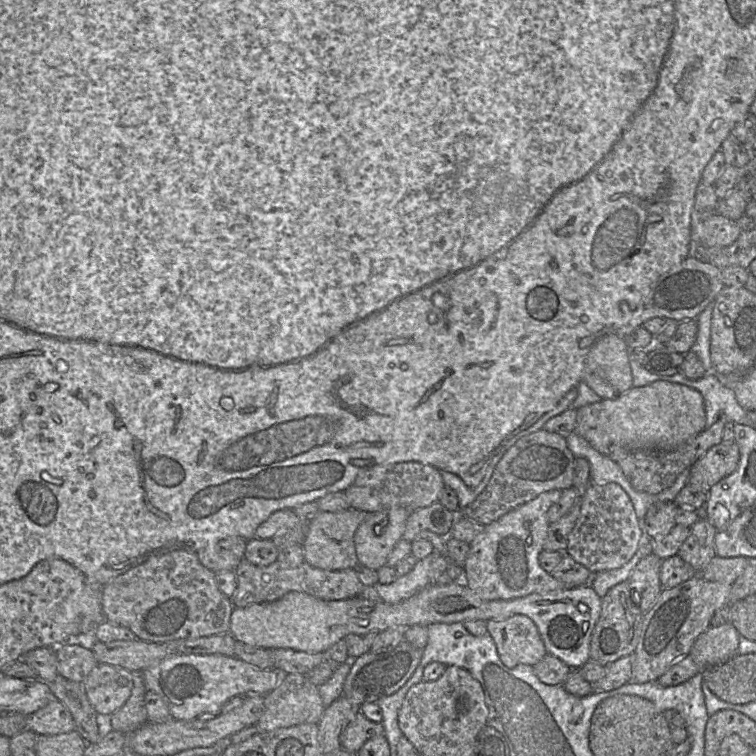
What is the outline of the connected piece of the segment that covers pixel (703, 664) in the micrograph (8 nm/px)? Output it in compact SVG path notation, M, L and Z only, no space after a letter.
M727 623L719 627L709 627L694 642L689 656L704 670L722 664L738 654L740 635L737 629Z

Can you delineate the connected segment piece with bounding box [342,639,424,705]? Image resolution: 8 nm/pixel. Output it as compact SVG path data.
M403 639L390 651L366 652L351 661L349 674L343 684L342 696L362 705L364 703L375 703L383 697L392 695L405 685L412 676L421 661L423 651L424 648L416 647Z

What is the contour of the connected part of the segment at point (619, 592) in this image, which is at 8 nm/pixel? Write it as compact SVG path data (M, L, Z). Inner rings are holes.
M628 581L612 587L601 599L601 613L591 635L589 657L601 666L607 666L623 657L632 656L641 631L644 613L638 612L630 602Z

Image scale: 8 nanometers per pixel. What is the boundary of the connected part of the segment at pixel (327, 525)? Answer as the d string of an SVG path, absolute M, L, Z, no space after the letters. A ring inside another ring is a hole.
M351 508L338 512L318 511L307 523L307 532L302 543L304 561L315 568L329 571L353 569L358 563L354 535L366 514Z

